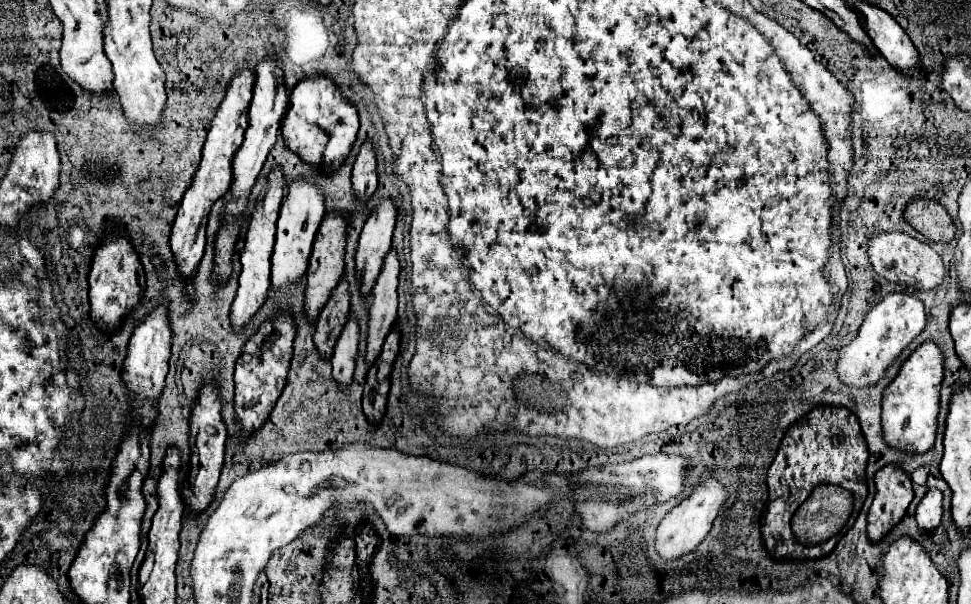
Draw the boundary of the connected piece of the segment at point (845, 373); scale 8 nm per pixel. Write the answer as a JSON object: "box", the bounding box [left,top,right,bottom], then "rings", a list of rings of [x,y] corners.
{"box":[836,293,926,387],"rings":[[[888,293],[864,319],[858,335],[840,349],[836,361],[836,375],[848,387],[870,387],[876,385],[886,369],[898,359],[898,355],[912,343],[912,339],[924,329],[926,313],[924,305],[906,293]]]}

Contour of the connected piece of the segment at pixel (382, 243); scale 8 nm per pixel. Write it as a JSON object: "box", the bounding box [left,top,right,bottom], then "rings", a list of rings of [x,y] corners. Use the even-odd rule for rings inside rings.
{"box":[356,199,396,297],"rings":[[[382,199],[368,217],[356,251],[356,273],[362,297],[368,297],[382,271],[384,257],[390,251],[392,231],[396,223],[396,207],[392,199]]]}

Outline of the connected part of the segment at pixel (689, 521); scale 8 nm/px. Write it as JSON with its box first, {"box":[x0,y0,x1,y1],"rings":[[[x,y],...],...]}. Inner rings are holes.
{"box":[654,477,726,561],"rings":[[[708,477],[702,485],[698,485],[694,489],[694,493],[688,499],[684,499],[678,507],[674,507],[658,525],[656,539],[654,539],[654,547],[656,547],[658,555],[662,559],[674,561],[674,559],[680,559],[680,557],[692,553],[708,535],[712,521],[718,515],[724,501],[726,501],[726,489],[716,479]]]}

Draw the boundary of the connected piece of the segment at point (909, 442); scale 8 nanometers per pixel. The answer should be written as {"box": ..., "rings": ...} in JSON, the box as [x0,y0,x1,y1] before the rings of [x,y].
{"box":[882,341,942,453],"rings":[[[932,341],[922,343],[904,361],[900,373],[886,387],[882,399],[882,437],[892,449],[908,453],[926,453],[934,445],[942,377],[942,353],[938,351],[938,345],[934,345]]]}

